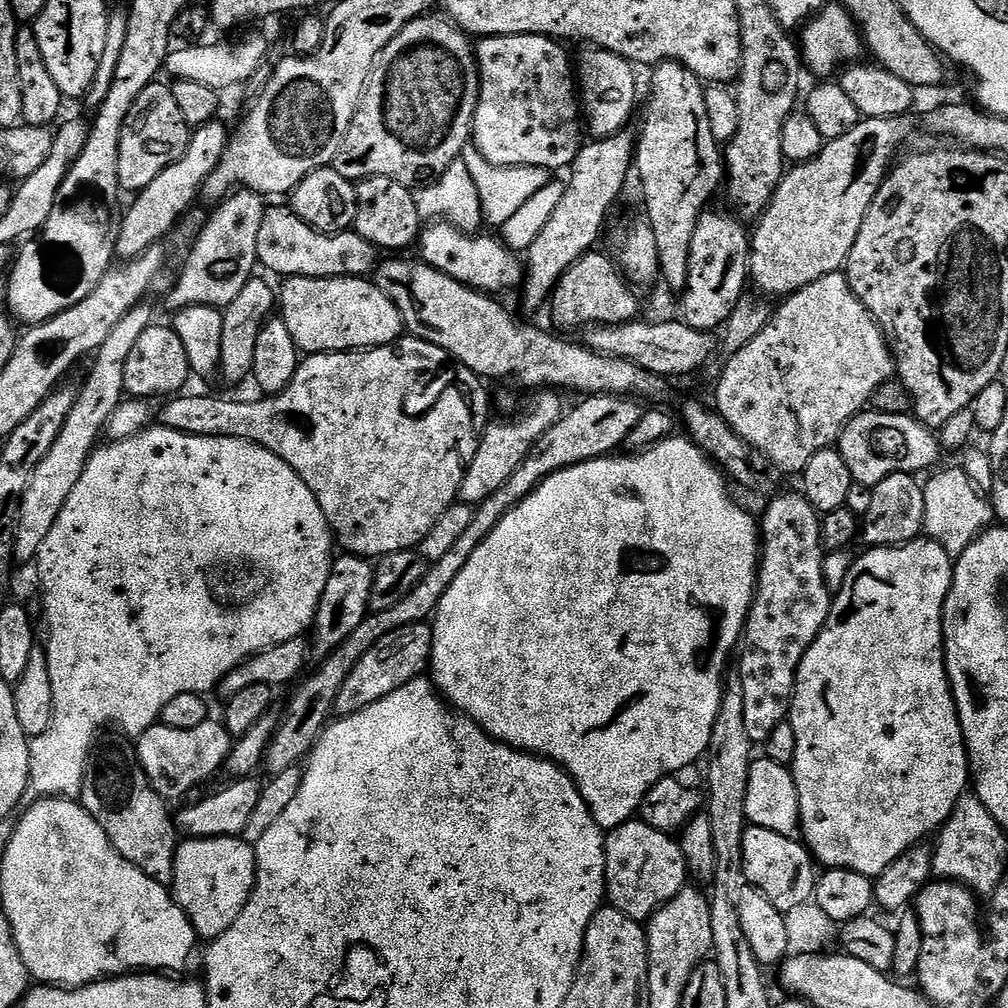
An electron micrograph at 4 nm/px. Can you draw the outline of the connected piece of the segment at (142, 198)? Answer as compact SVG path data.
M211 122L197 127L192 134L192 140L188 143L186 154L178 158L150 186L146 186L142 191L135 193L132 205L127 205L126 211L120 218L120 229L116 239L116 256L121 261L127 262L136 260L154 245L161 243L172 232L172 227L184 216L184 211L195 202L203 193L204 183L210 174L218 166L218 162L224 157L224 152L228 149L230 132L227 132L219 122Z

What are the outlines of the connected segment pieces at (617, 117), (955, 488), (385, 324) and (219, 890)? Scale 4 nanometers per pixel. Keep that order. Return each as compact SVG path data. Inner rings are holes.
M589 47L588 52L578 56L578 95L586 113L586 128L596 138L612 136L629 127L628 119L636 108L637 69L618 54L607 52L604 48Z
M961 467L950 468L938 473L924 484L926 498L926 518L924 519L925 535L942 546L949 557L955 560L961 556L970 542L996 520L991 501L977 491L966 477Z
M301 276L285 279L283 284L282 319L301 353L355 352L358 346L394 344L405 331L394 302L371 279L343 276L311 280Z
M219 836L209 840L185 839L176 845L174 858L174 879L170 885L172 898L181 910L187 912L188 920L201 941L211 942L226 934L230 926L242 914L246 902L256 885L256 850L243 838Z

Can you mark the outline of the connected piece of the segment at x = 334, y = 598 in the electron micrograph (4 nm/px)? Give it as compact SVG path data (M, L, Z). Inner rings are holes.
M340 554L332 561L330 578L326 578L326 590L322 590L322 598L316 604L314 613L314 627L310 632L310 652L317 661L322 661L330 655L358 626L362 626L364 619L369 616L370 594L374 590L374 574L376 569L371 559L362 556L353 556L351 554Z

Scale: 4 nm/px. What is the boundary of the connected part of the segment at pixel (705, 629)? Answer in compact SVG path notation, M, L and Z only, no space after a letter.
M673 434L667 440L645 448L639 454L632 456L620 456L624 454L613 454L603 456L600 460L582 462L578 466L563 468L560 472L555 472L550 478L546 478L542 483L525 498L519 506L511 508L494 526L492 533L487 536L470 554L470 562L462 566L462 574L450 582L450 590L442 598L440 607L436 609L436 615L431 621L432 626L432 658L430 661L430 679L436 685L437 692L455 711L462 712L470 717L480 729L502 743L508 744L511 748L517 748L519 752L530 752L534 756L541 757L557 764L564 769L568 776L578 786L582 798L588 807L588 813L598 822L598 826L605 830L611 830L622 826L626 821L633 819L640 811L640 804L644 796L660 780L667 776L680 774L683 768L688 768L696 759L703 757L708 751L710 734L714 730L714 722L718 718L718 710L722 706L722 694L724 693L724 677L729 671L728 655L737 651L744 635L744 623L748 621L748 611L752 608L752 599L756 597L756 574L760 562L760 529L757 517L752 517L740 504L732 501L732 496L728 493L728 488L724 485L726 476L723 471L699 448L687 435Z

